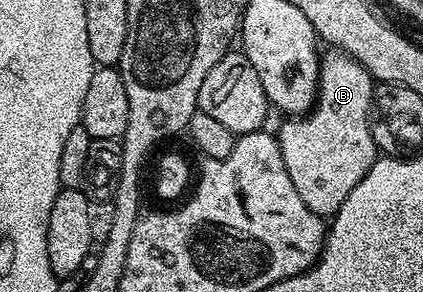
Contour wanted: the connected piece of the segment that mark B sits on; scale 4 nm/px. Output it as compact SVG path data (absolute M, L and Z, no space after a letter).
M327 49L318 63L318 96L312 109L305 116L290 116L285 119L276 137L280 144L280 156L284 156L284 168L292 180L296 192L300 192L300 200L312 208L312 212L323 216L332 216L348 200L348 192L364 180L366 173L379 157L380 151L374 145L374 137L370 131L372 107L374 105L374 87L376 83L352 56L343 50Z

